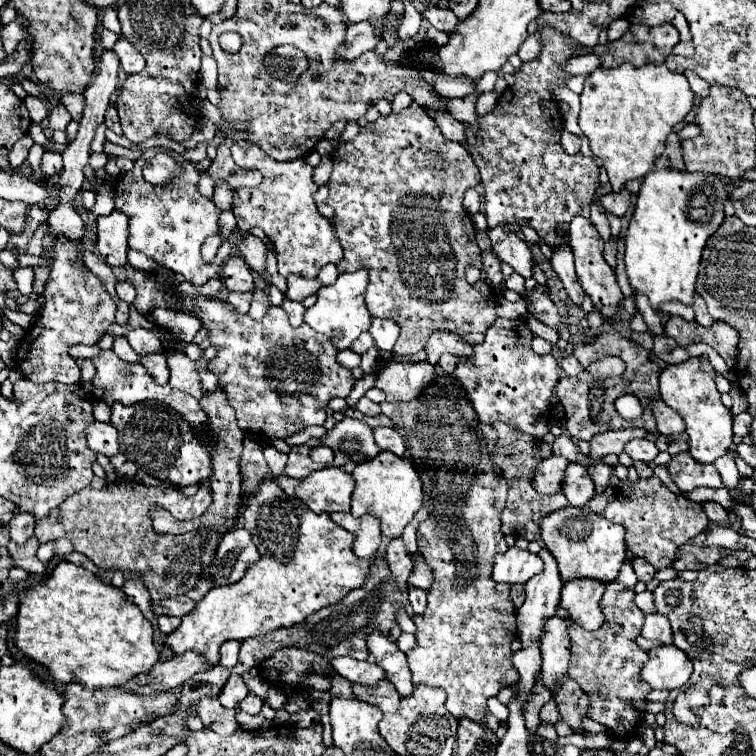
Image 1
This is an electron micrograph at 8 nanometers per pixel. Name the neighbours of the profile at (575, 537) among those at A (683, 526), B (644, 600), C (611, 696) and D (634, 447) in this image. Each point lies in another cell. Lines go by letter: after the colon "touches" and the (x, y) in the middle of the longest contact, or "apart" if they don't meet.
A: touches (623, 527)
B: apart
C: touches (619, 570)
D: apart

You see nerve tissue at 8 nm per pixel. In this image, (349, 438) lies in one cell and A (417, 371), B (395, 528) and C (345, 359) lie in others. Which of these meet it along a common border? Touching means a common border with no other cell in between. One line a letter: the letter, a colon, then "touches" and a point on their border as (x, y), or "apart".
A: apart
B: touches (371, 459)
C: apart

